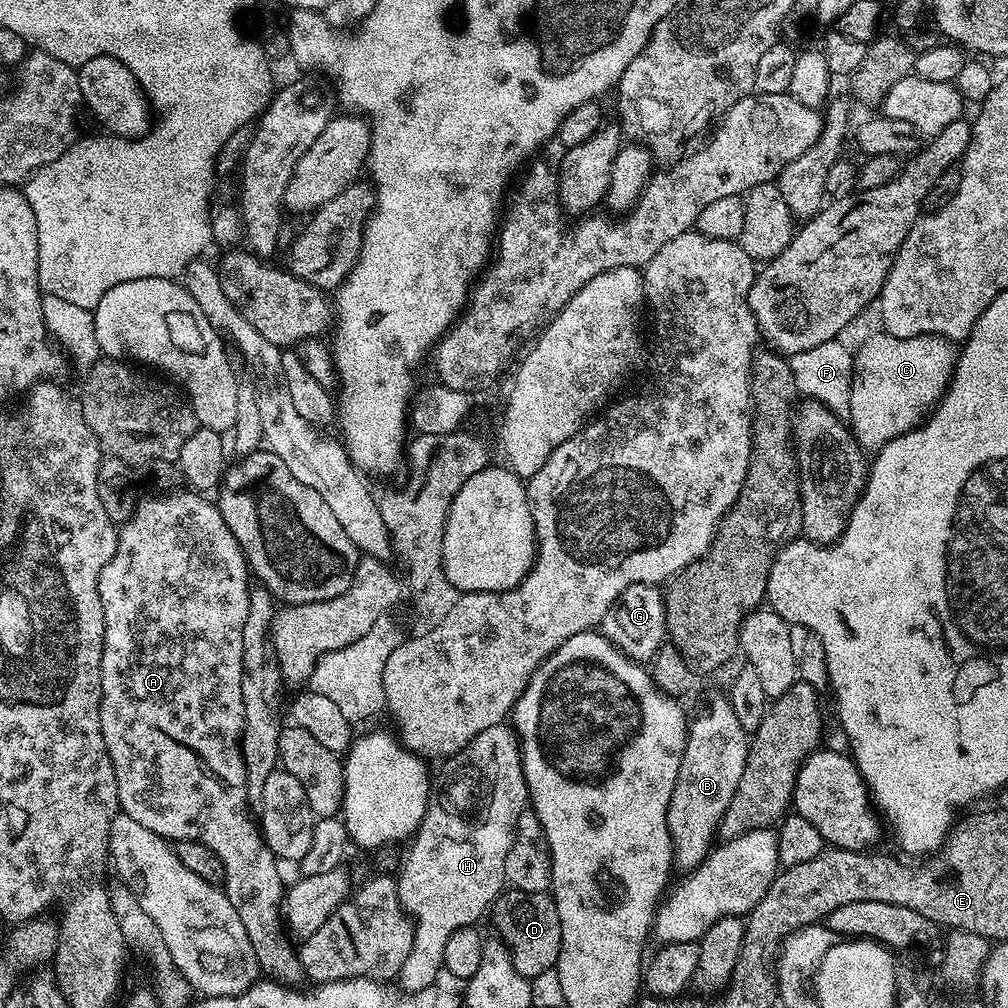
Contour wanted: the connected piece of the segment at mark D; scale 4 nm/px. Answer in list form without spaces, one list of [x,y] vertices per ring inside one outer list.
[[[504,890],[490,908],[490,917],[496,923],[499,939],[508,947],[514,970],[533,978],[543,971],[555,969],[562,946],[562,926],[558,918],[556,902],[548,892],[517,892]]]

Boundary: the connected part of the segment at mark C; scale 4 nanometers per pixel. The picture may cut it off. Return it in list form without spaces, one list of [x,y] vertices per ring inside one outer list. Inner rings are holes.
[[[884,334],[881,337],[877,344],[864,344],[854,352],[852,389],[847,415],[850,417],[850,431],[855,436],[856,443],[864,450],[878,450],[886,442],[911,432],[931,413],[948,388],[958,355],[957,349],[943,336],[894,338]]]

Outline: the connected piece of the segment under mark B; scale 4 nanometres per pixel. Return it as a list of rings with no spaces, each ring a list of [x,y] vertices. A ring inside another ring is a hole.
[[[727,695],[710,697],[708,705],[696,717],[691,717],[688,740],[684,744],[682,762],[678,766],[678,778],[674,782],[674,794],[670,794],[668,807],[668,829],[672,843],[672,859],[676,868],[693,870],[699,867],[713,849],[712,839],[717,839],[722,814],[726,806],[730,806],[730,798],[734,798],[734,790],[738,790],[738,778],[742,778],[742,770],[746,770],[749,739],[750,733],[738,722]]]

